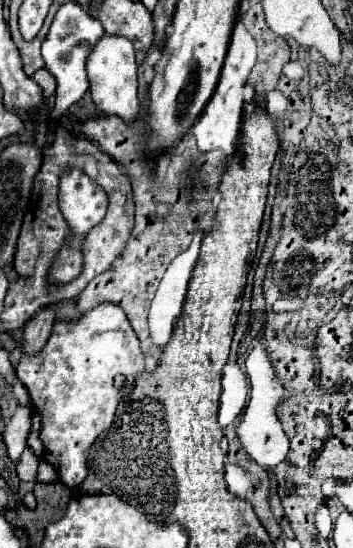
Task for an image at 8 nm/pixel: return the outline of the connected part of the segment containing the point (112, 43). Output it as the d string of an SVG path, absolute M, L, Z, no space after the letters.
M104 35L100 43L88 57L86 63L88 79L90 79L90 93L96 109L106 115L120 117L126 125L134 125L140 111L138 99L138 81L136 81L136 61L134 61L134 47L124 37Z

